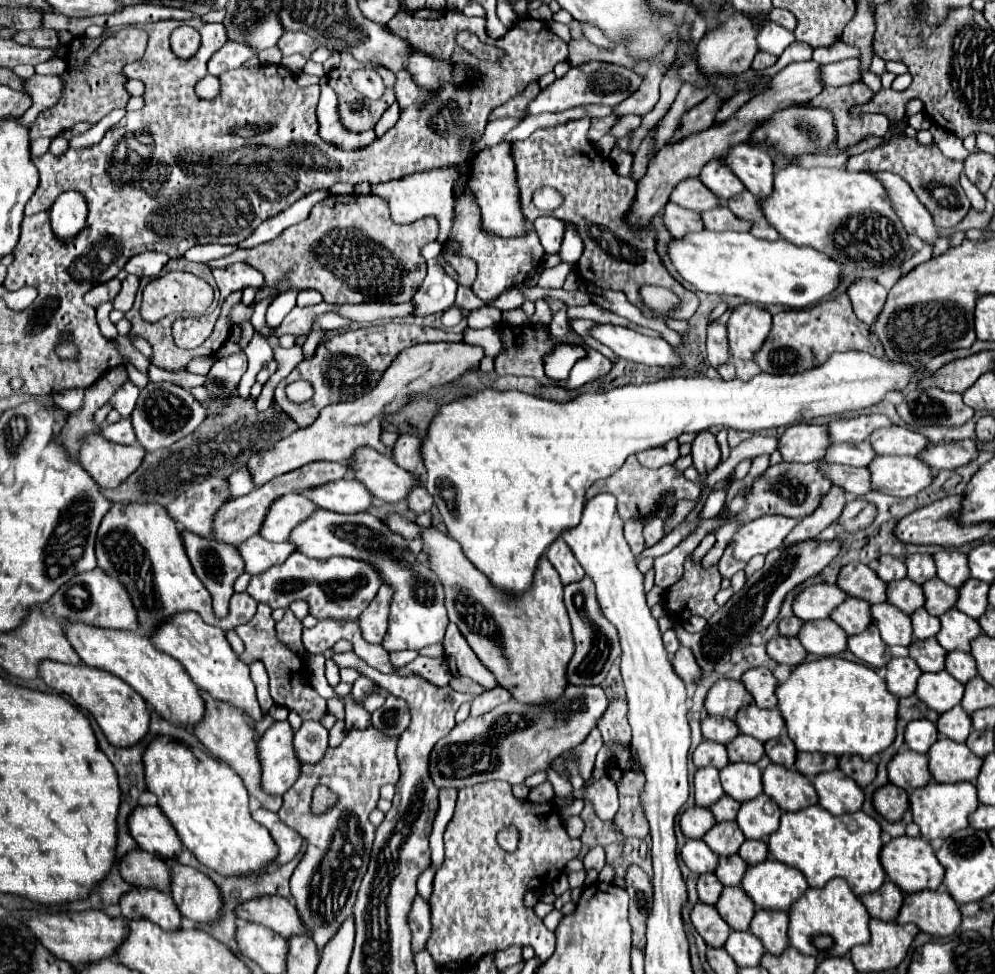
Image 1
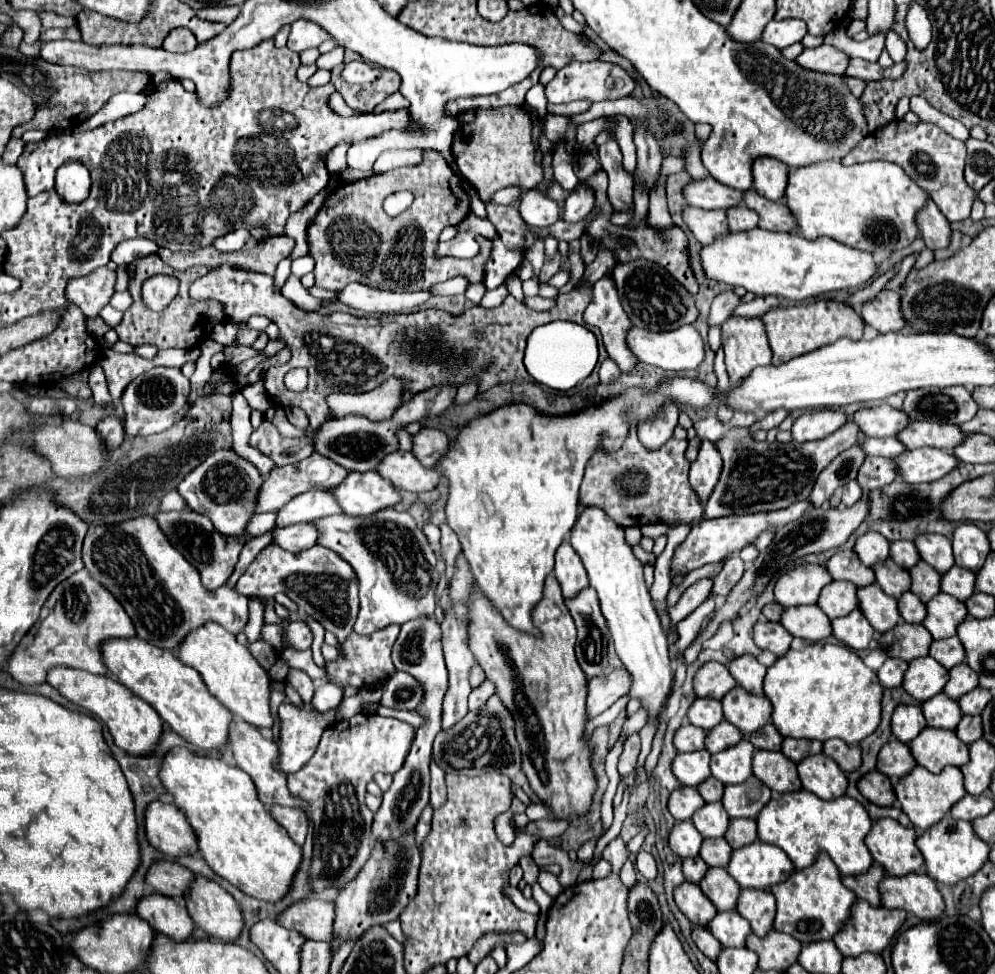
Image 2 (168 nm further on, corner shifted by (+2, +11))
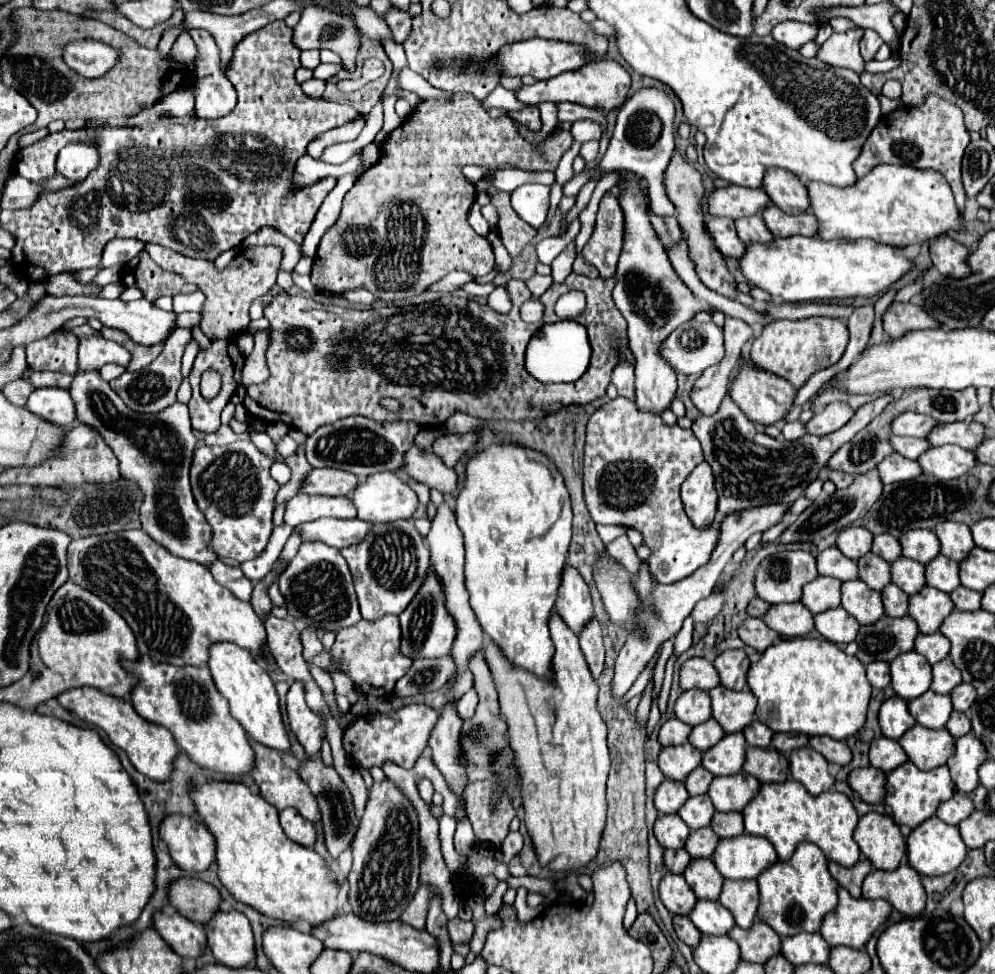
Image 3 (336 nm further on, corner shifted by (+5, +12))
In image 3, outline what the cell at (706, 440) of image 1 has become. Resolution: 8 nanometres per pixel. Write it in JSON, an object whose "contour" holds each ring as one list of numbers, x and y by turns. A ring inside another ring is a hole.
{"contour":[[700,463,694,473,682,485,682,503,686,515,698,529,706,529,714,523,718,495,714,489,714,477,708,463]]}

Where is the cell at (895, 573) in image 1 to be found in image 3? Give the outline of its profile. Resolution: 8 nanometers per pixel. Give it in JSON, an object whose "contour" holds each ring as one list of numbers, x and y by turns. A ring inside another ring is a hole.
{"contour":[[850,525,846,529,842,529,836,537,836,547,850,559,858,561,864,553,870,551,872,547,872,533,868,533,868,529,864,527,856,527]]}

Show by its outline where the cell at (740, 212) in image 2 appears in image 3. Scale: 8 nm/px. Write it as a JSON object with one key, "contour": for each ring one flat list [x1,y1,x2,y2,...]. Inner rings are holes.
{"contour":[[746,217,736,221,738,237,750,245,750,243,770,243,774,241,774,235,768,231,766,223,762,217]]}

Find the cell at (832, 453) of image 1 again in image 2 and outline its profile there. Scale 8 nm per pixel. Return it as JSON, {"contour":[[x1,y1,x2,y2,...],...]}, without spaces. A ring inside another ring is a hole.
{"contour":[[861,436,859,442,861,450,867,456,885,456,885,458,895,458,895,454,901,454,905,446,897,438,869,438]]}

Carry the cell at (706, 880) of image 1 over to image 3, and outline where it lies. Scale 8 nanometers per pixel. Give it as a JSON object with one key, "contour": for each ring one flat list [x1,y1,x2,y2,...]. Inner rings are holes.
{"contour":[[666,849,664,851,664,865,672,873,682,873,690,863,690,857,684,849]]}

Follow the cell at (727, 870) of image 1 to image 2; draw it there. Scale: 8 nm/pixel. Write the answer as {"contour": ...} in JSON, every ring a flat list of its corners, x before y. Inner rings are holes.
{"contour":[[717,838,717,840,703,840,703,846,701,846,701,858,707,862,707,866,721,866,721,868,727,868,729,860,731,860,731,854,733,854,733,848,727,844,725,838]]}

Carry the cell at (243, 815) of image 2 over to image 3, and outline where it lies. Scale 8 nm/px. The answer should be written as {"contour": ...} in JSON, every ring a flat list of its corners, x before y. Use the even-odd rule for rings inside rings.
{"contour":[[208,779,206,785,196,785,196,789,192,791,192,801,196,805,198,815,204,819,206,827,216,839,218,877,236,901,254,907,266,917,280,919,292,925,298,921,306,921,310,927,318,927,338,915,340,883,334,877,330,877,324,859,314,849,292,843,284,835,278,823,276,807,266,803,260,795,252,795,252,791,246,785,218,783,214,779]]}

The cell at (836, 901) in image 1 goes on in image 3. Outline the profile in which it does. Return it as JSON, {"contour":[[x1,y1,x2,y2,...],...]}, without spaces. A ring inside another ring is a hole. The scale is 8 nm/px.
{"contour":[[802,841,788,861,776,861,768,869,764,869,756,881,760,891,756,917,768,923,780,937,796,935,802,931,816,933,824,915,838,905,838,885,828,873,828,861,824,853,808,841]]}

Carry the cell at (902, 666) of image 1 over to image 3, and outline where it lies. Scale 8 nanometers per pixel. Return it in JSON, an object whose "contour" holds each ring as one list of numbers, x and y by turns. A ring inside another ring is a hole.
{"contour":[[874,661,872,665,868,665,868,667,866,667,866,679,870,681,872,687,884,689,884,687,890,683,888,663,884,663,884,661]]}

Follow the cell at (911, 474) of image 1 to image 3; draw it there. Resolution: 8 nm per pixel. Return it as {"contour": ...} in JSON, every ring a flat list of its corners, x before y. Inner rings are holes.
{"contour":[[942,445,942,447,930,449,928,453,922,453,918,463,922,465,924,473,950,481,966,475,978,461,976,461,976,455,968,449,962,449,956,445]]}

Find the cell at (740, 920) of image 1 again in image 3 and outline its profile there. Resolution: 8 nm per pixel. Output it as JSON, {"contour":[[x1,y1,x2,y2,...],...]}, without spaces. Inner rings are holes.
{"contour":[[692,859,682,875,698,899,716,899,720,895,724,877,720,877,712,859]]}

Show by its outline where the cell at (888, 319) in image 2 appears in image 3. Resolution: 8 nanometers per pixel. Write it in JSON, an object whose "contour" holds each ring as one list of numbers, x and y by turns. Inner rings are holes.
{"contour":[[894,303,884,313,884,331,894,339,900,339,910,331,934,327,940,327,938,321,930,313,924,313,924,309,912,303]]}

